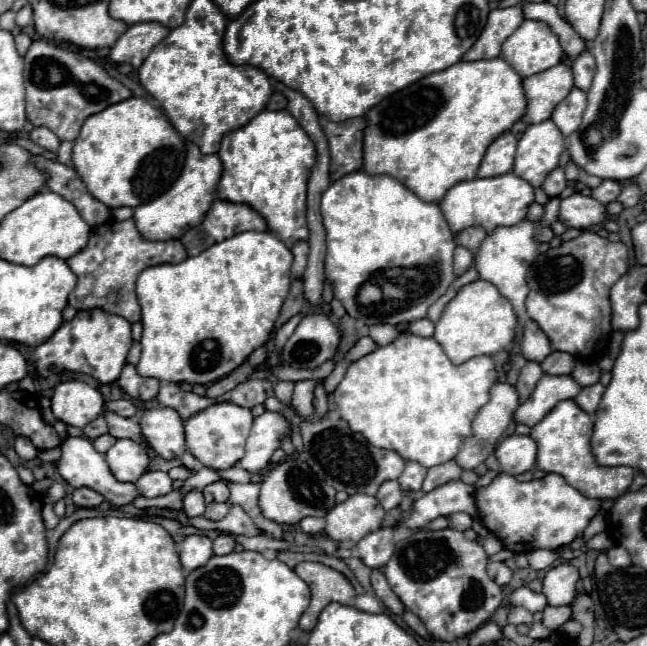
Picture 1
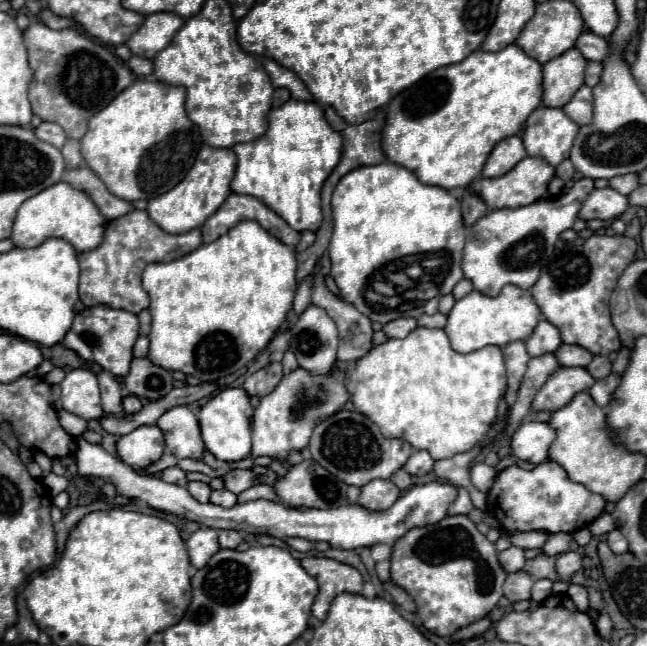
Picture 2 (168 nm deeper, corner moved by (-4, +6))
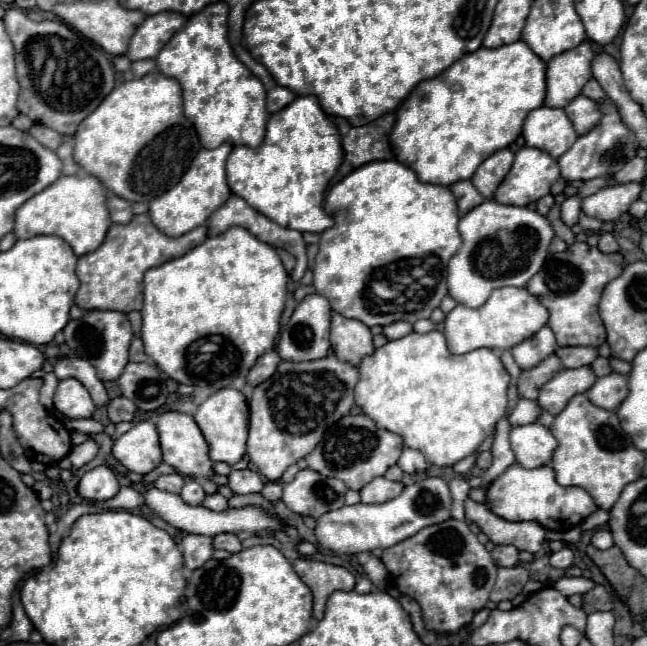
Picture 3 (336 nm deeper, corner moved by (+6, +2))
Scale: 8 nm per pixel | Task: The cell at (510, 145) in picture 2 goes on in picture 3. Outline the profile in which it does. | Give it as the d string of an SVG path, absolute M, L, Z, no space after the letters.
M504 148L504 150L494 152L492 156L488 156L478 166L478 170L472 176L472 182L484 198L494 198L494 192L500 186L500 182L504 180L504 176L508 174L512 162L514 162L514 154L508 148Z

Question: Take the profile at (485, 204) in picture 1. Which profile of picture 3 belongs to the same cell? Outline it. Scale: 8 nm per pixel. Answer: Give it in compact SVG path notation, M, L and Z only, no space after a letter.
M522 148L516 158L514 164L506 176L506 180L498 186L494 200L496 202L506 202L506 204L514 204L514 206L528 206L536 200L540 200L542 196L546 196L550 192L550 186L560 178L560 168L558 168L558 160L552 158L548 152L538 150L538 148Z

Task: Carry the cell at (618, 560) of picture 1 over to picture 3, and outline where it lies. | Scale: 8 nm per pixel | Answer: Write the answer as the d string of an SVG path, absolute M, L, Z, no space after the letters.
M596 530L596 532L592 534L592 544L594 544L596 548L600 548L600 550L610 548L610 546L614 544L610 530Z

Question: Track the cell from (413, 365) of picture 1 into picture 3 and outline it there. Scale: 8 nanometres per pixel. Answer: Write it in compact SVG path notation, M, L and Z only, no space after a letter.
M438 330L428 334L412 332L400 340L388 342L382 348L376 348L372 356L366 356L358 368L360 380L356 386L356 406L384 430L400 434L408 448L422 450L426 460L434 466L454 466L458 460L470 456L486 436L494 434L496 422L506 414L510 374L498 354L490 348L478 348L462 356L450 354L446 338Z

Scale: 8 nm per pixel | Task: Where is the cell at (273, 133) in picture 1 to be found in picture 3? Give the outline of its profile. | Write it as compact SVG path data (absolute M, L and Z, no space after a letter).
M298 96L286 108L270 116L266 138L258 148L236 146L232 150L226 162L226 178L232 194L244 198L280 226L320 234L334 226L334 218L322 208L322 198L342 158L340 132L326 118L318 98Z

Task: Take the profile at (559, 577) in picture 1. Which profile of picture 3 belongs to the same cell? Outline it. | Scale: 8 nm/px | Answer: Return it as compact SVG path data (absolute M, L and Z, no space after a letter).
M564 546L560 552L552 552L552 554L550 554L550 564L552 564L554 568L566 570L566 568L572 566L572 560L574 560L574 552L572 552L570 546Z

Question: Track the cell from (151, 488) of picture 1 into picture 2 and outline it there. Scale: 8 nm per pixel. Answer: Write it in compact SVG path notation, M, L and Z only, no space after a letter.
M178 466L166 468L166 470L162 472L162 480L164 480L164 482L170 482L170 484L178 484L178 486L186 486L186 484L188 484L188 482L186 482L186 474L184 474Z

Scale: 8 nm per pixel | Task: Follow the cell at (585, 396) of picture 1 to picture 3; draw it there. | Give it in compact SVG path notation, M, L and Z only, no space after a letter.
M608 374L596 380L596 384L586 392L590 402L604 410L616 410L622 400L628 396L628 376L624 374Z

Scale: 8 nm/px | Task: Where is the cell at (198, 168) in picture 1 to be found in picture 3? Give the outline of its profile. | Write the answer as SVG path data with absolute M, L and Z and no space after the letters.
M222 144L214 150L200 150L180 182L150 202L148 214L154 218L154 226L158 226L158 230L170 236L182 236L194 230L194 226L206 224L208 216L230 198L230 188L226 184L226 158L230 150L232 144Z

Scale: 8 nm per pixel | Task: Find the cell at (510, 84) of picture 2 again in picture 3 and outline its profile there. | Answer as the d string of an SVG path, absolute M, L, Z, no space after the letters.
M524 42L504 44L500 48L478 48L462 56L440 76L420 82L414 92L398 108L398 118L390 136L396 158L410 162L418 170L422 182L438 182L450 186L458 180L472 178L474 170L496 150L508 148L522 132L528 112L540 108L546 98L546 62Z

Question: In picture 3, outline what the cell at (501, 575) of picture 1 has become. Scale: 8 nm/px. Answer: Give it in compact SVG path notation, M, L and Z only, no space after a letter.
M496 546L492 550L492 556L498 566L516 566L518 564L518 548L516 546Z

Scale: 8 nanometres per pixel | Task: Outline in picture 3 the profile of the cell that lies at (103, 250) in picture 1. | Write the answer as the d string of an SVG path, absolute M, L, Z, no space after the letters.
M148 214L134 216L130 224L118 226L112 224L104 244L78 258L78 278L80 288L76 294L76 306L82 310L118 310L118 312L132 312L142 308L142 276L146 270L168 262L170 258L178 258L204 242L208 238L208 228L198 226L184 236L170 238L162 234L150 220Z

